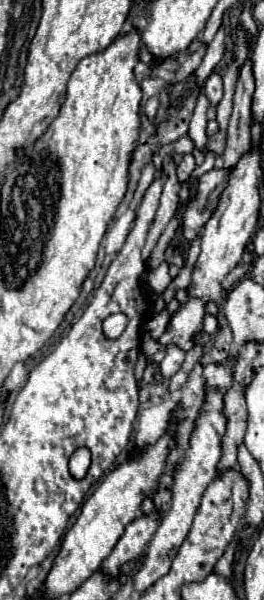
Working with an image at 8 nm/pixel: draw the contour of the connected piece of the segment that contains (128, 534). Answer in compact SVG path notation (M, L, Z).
M154 507L150 513L136 515L136 519L124 527L124 535L118 539L114 551L102 563L106 573L116 573L124 561L140 557L140 553L144 551L144 547L152 539L154 531L158 529L160 515L162 515L162 511Z

